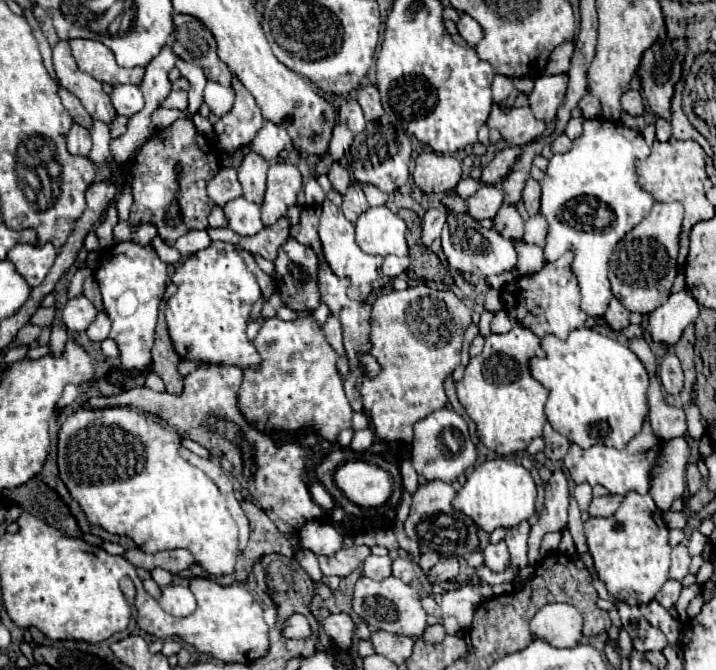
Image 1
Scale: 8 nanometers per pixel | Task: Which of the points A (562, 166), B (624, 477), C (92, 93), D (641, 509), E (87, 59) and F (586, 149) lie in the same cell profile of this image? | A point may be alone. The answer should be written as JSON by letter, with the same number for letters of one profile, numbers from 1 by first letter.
{"A":1,"B":2,"C":3,"D":4,"E":5,"F":1}

